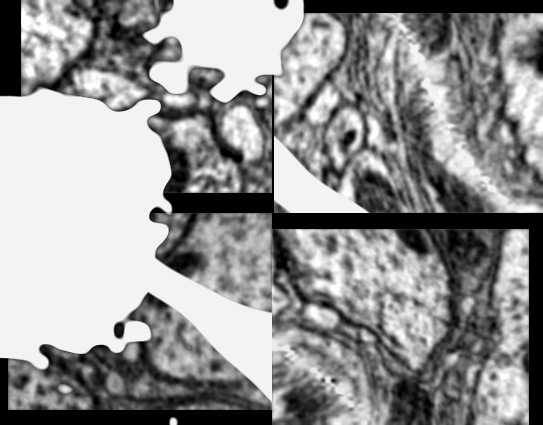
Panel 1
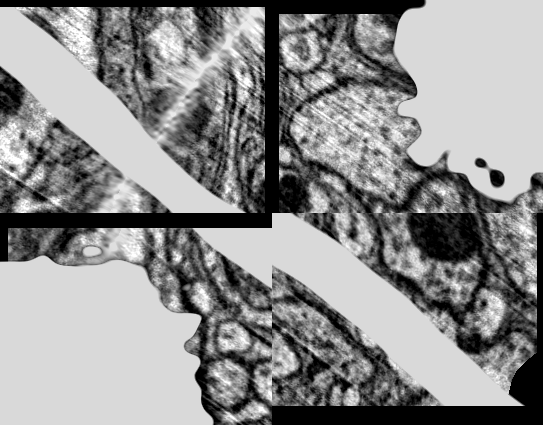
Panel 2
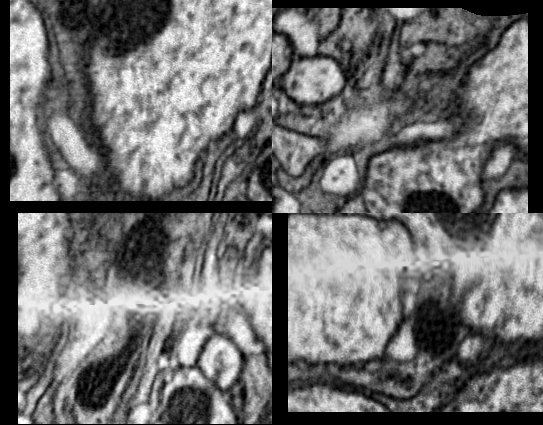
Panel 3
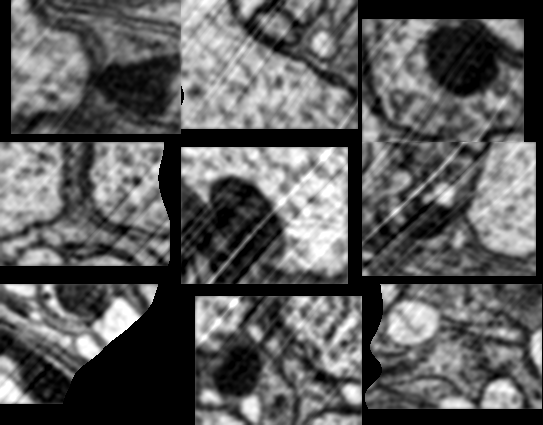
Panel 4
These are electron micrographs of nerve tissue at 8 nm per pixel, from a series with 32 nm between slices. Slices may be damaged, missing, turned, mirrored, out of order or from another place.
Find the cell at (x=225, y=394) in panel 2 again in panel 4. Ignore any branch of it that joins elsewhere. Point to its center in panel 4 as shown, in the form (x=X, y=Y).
(x=277, y=26)

